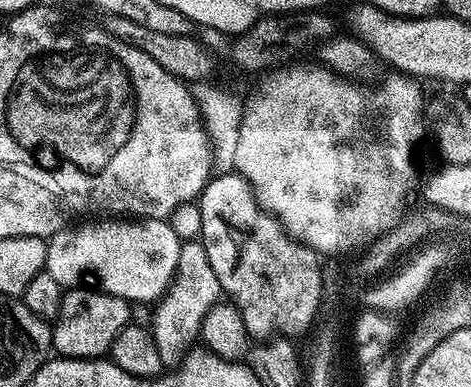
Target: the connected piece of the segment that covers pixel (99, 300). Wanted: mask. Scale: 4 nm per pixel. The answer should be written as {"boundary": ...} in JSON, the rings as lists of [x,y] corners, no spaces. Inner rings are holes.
{"boundary":[[[88,287],[66,290],[61,296],[59,313],[51,323],[53,351],[67,359],[102,358],[115,341],[115,337],[119,337],[121,330],[130,326],[129,310],[129,300],[109,295],[105,291]]]}

